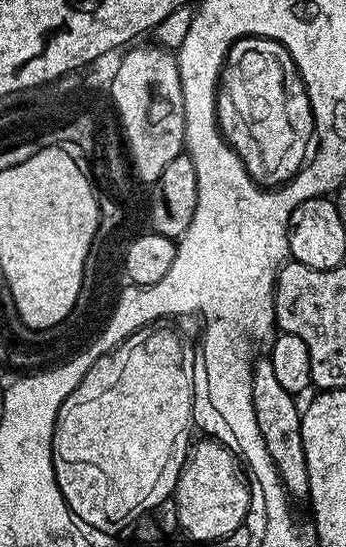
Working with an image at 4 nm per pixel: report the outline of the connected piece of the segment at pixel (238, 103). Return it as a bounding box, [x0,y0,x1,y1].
[217,37,315,187]

